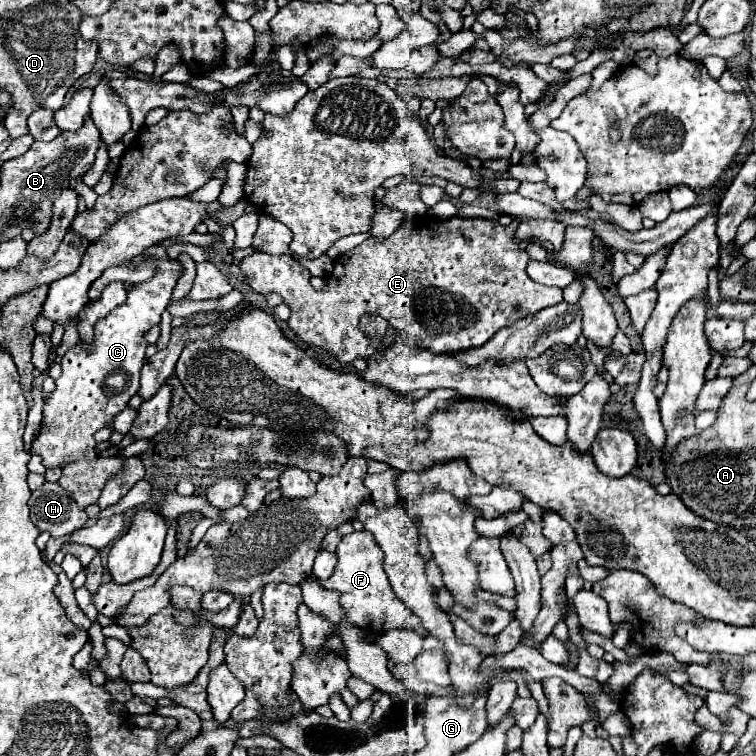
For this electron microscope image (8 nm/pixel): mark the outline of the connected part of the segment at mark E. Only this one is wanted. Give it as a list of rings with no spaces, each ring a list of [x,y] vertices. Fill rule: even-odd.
[[[459,215],[451,219],[427,219],[415,227],[403,227],[396,230],[385,241],[367,239],[355,249],[347,251],[335,261],[331,275],[327,277],[325,291],[315,291],[309,283],[309,271],[291,259],[291,255],[267,255],[253,253],[239,261],[239,269],[245,275],[245,281],[261,295],[277,293],[291,307],[289,327],[305,341],[309,347],[321,347],[331,351],[343,363],[351,363],[355,357],[371,357],[373,345],[365,339],[365,333],[359,329],[359,317],[365,311],[377,313],[389,321],[391,327],[403,331],[403,343],[419,345],[431,349],[433,353],[449,351],[467,351],[487,343],[499,329],[513,325],[515,321],[535,315],[539,309],[557,305],[563,301],[561,289],[541,285],[527,277],[527,261],[531,259],[521,243],[515,239],[517,221],[503,227],[497,221],[487,219],[461,219]],[[461,305],[469,307],[469,315],[461,313]]]

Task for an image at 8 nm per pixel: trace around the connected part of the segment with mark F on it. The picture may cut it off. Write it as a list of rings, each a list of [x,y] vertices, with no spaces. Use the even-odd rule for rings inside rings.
[[[366,530],[355,531],[351,535],[345,535],[343,541],[337,547],[337,567],[333,571],[333,575],[323,581],[323,587],[327,589],[335,589],[341,593],[341,607],[347,613],[347,619],[357,625],[363,631],[373,631],[373,633],[385,633],[389,629],[401,627],[401,629],[411,629],[411,631],[419,631],[421,635],[425,635],[425,629],[419,621],[419,617],[415,613],[411,613],[407,609],[407,605],[403,601],[399,601],[399,597],[395,597],[387,575],[383,573],[383,553],[379,553],[379,545],[375,545],[375,537],[371,537],[371,533]]]

